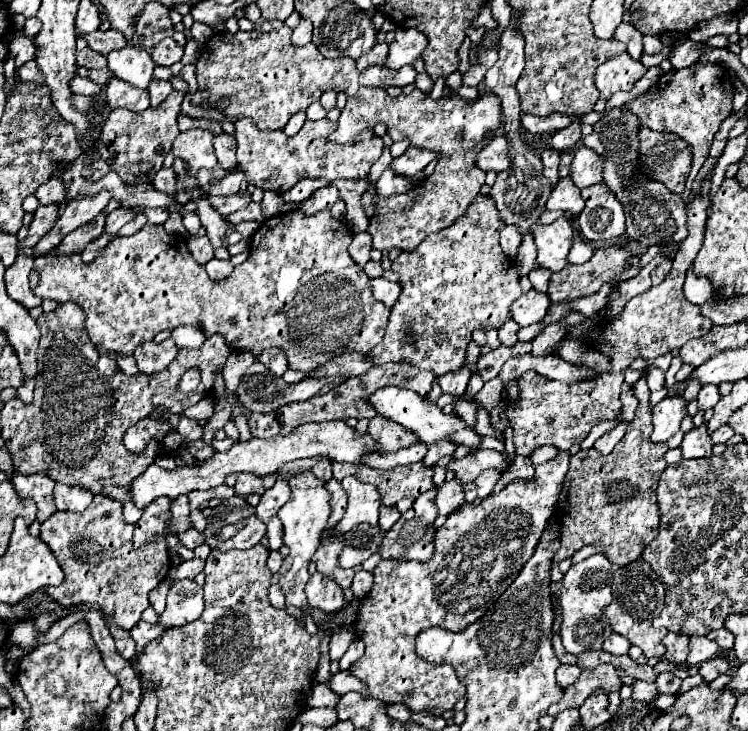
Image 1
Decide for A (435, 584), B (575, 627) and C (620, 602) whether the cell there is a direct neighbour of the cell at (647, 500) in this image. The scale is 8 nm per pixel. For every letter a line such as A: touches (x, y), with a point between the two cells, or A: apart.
A: touches (561, 486)
B: touches (609, 561)
C: touches (628, 563)

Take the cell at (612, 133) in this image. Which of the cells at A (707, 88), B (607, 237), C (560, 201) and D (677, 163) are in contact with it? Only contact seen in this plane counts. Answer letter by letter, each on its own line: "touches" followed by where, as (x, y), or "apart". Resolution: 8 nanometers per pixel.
A: touches (632, 114)
B: touches (620, 204)
C: apart
D: touches (661, 183)

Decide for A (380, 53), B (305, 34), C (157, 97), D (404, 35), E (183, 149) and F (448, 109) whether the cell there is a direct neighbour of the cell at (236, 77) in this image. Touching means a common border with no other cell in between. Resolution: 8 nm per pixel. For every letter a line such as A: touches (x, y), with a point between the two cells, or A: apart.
A: touches (367, 66)
B: touches (295, 44)
C: apart
D: touches (397, 69)
E: apart
F: touches (366, 86)

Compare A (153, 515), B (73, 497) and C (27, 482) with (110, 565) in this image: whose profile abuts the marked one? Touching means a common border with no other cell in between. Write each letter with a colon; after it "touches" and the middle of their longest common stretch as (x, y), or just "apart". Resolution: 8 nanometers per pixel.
A: touches (143, 544)
B: touches (77, 511)
C: touches (49, 516)

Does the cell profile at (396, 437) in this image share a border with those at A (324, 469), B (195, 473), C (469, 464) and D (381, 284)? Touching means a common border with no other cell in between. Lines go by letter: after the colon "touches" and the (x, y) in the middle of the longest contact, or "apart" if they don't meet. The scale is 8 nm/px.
A: apart
B: touches (372, 439)
C: apart
D: apart

